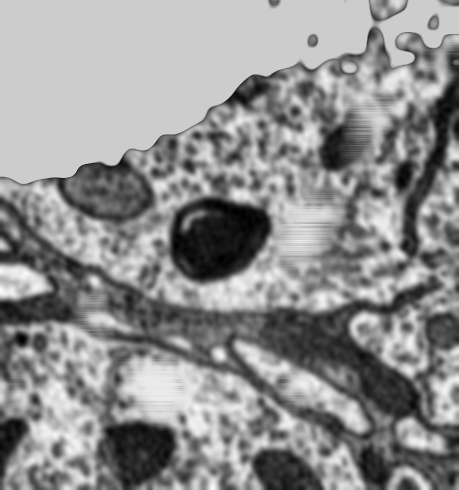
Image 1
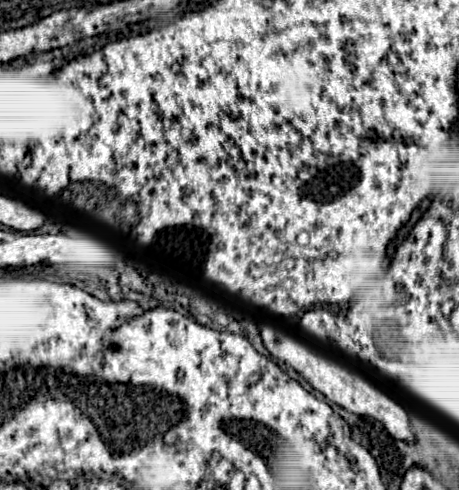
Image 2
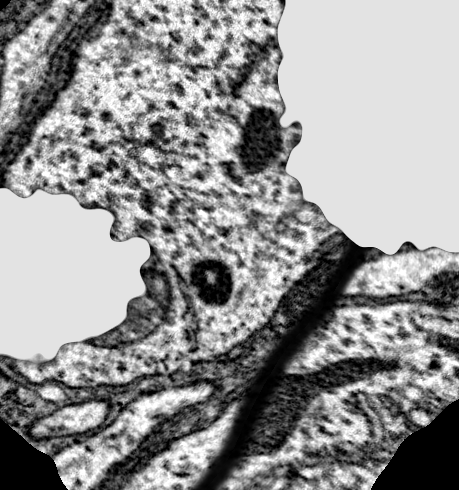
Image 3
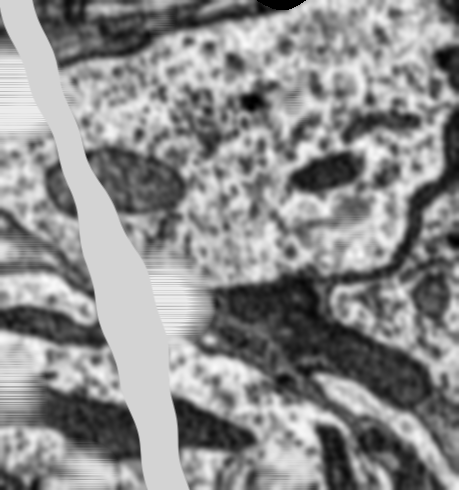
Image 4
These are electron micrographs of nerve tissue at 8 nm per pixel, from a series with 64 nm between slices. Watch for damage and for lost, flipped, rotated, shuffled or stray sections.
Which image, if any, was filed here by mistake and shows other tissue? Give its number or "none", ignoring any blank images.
none

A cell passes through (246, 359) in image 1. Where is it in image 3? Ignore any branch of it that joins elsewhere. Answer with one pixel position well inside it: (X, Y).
(390, 275)

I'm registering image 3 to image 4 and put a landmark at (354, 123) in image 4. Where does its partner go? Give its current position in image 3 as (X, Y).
(227, 96)

